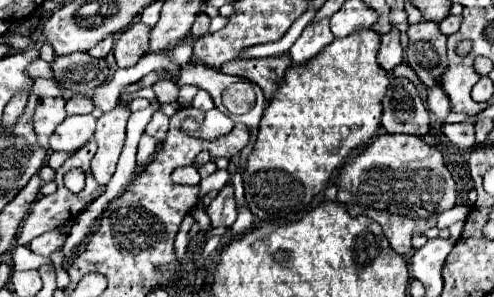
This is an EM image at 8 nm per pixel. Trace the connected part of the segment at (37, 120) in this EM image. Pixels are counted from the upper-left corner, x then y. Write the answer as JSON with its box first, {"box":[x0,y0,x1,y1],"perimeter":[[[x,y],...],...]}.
{"box":[34,97,67,149],"perimeter":[[[46,97],[38,101],[36,113],[34,113],[34,131],[38,137],[38,143],[44,145],[44,149],[50,147],[48,137],[52,137],[54,129],[64,121],[67,116],[64,111],[64,97]]]}

